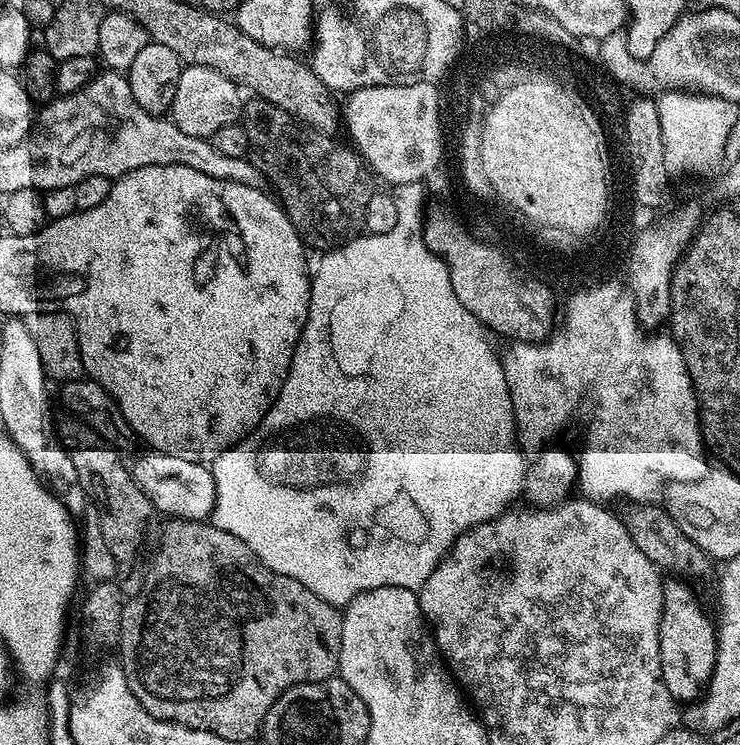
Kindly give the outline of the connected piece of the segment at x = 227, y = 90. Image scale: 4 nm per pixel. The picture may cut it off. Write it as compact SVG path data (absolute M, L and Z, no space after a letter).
M187 65L181 70L176 84L176 93L170 109L170 119L182 130L182 134L190 134L190 138L203 140L215 137L215 132L223 130L240 116L244 108L244 100L240 97L241 89L237 84L218 70L210 66Z

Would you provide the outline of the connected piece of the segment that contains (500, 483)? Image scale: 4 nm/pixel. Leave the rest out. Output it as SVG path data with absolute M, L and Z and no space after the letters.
M412 222L405 224L384 234L368 232L363 234L364 236L353 235L351 238L343 241L343 243L345 242L344 245L341 243L339 246L333 247L321 258L320 265L314 268L310 276L308 317L304 319L304 329L300 331L300 339L297 340L296 349L292 352L292 361L288 367L288 379L284 381L283 386L281 386L279 392L276 393L271 401L268 411L264 413L259 424L252 429L250 435L241 440L240 443L232 445L222 455L211 461L210 464L212 477L216 483L216 507L212 509L211 523L215 524L217 528L234 534L234 538L242 538L242 542L246 542L246 546L250 546L250 550L254 550L256 557L271 572L294 578L299 584L306 586L306 590L314 590L314 594L318 594L318 598L322 598L326 602L337 606L347 606L358 594L378 586L398 586L399 588L419 590L426 582L426 578L430 578L430 574L440 565L440 561L452 551L452 545L455 544L456 539L460 535L478 527L480 524L485 524L487 520L493 520L495 516L499 516L501 512L505 511L515 501L512 499L516 495L521 495L524 492L526 460L524 464L523 454L525 455L525 453L519 447L516 447L517 449L512 448L512 440L514 444L518 433L516 431L516 420L512 417L512 399L506 386L504 365L501 357L497 353L496 356L492 353L492 348L488 345L487 338L484 337L486 332L480 321L474 318L474 314L470 314L470 310L466 310L466 306L462 306L462 302L458 302L448 277L448 267L444 265L443 260L439 256L434 255L426 247L421 229L417 225L415 228Z

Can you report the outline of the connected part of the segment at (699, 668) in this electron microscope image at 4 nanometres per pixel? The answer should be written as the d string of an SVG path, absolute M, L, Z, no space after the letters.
M670 578L664 583L663 616L659 622L660 679L671 695L679 697L680 682L694 684L704 674L711 676L717 656L716 631L692 587L685 581Z

